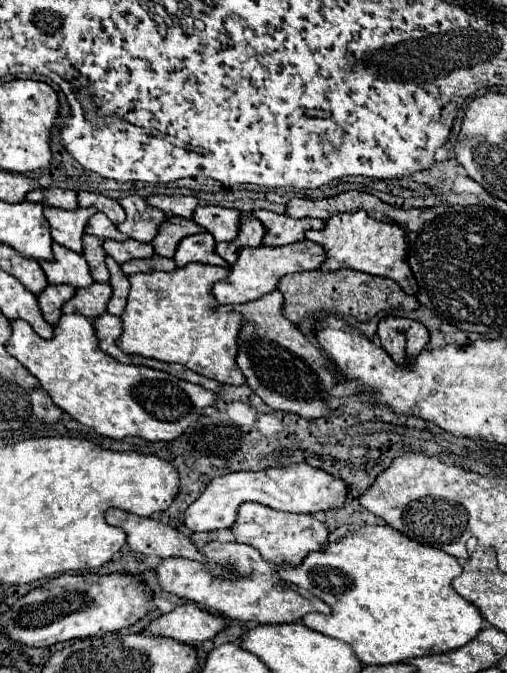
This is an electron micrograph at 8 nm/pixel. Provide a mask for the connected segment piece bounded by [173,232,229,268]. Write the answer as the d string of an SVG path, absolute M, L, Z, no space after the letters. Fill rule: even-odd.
M209 232L203 234L193 234L181 240L181 244L177 246L175 258L179 268L187 266L189 262L201 262L201 264L215 264L215 266L223 266L227 268L229 264L215 252L215 238Z

